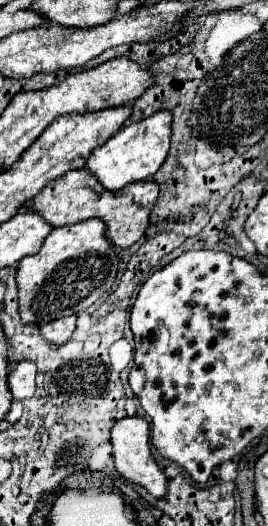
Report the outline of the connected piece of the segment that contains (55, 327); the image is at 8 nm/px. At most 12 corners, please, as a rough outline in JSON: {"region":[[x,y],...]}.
{"region":[[75,316],[41,326],[43,338],[63,346],[75,332]]}

